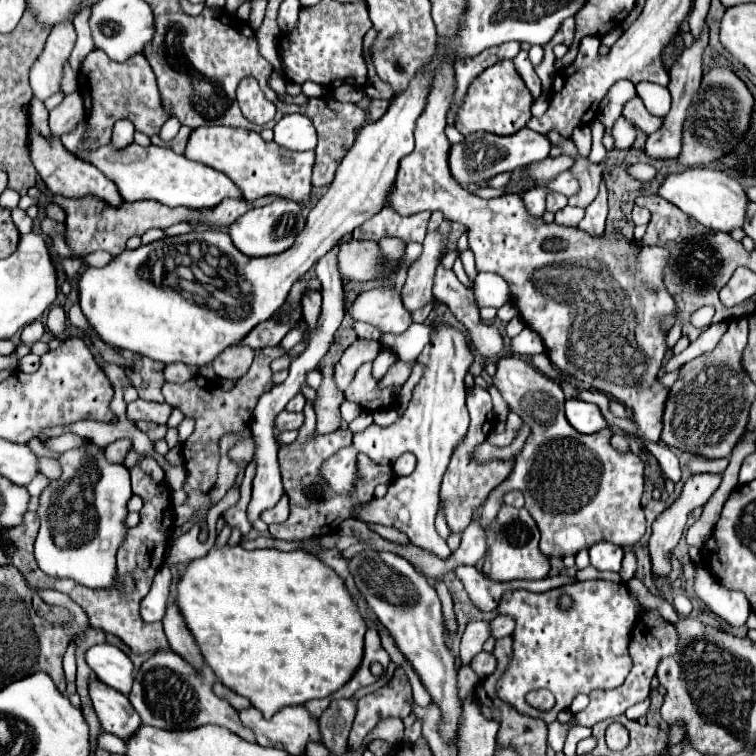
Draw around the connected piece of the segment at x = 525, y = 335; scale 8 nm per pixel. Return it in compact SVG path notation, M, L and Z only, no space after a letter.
M526 326L516 338L512 338L510 350L512 354L518 354L518 356L532 356L532 354L542 354L544 344L542 344L542 338L538 338L538 334Z

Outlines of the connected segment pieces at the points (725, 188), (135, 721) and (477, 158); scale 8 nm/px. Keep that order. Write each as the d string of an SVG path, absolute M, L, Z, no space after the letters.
M698 166L698 168L686 168L684 172L678 174L670 174L664 184L660 186L658 194L662 198L666 198L668 202L672 202L674 206L678 206L684 214L692 216L694 220L698 220L700 224L704 224L706 228L714 228L714 230L722 230L722 232L732 232L736 228L742 228L744 220L746 220L746 208L748 208L748 198L746 198L746 190L742 188L742 184L734 178L730 178L728 174L722 174L714 168L706 168L706 166Z
M92 682L90 698L94 702L96 714L106 732L126 740L142 724L142 720L138 718L138 712L130 706L130 700L122 696L118 690L102 682Z
M522 128L514 136L496 136L496 134L480 130L474 134L468 134L464 138L464 142L450 146L448 164L450 164L452 176L458 184L482 184L482 180L490 180L496 174L514 172L532 162L540 162L548 154L550 154L548 138L530 128Z

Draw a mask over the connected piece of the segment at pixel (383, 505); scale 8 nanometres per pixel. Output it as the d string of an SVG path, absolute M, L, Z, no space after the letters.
M440 322L432 326L430 342L418 356L418 362L424 366L424 374L414 388L408 410L400 420L392 426L368 426L364 432L354 434L352 448L356 452L364 452L378 464L388 464L389 457L397 457L397 451L410 451L418 464L414 474L398 478L388 488L384 498L374 498L370 504L358 508L358 520L394 526L400 532L408 534L410 542L430 550L440 558L450 556L448 544L438 536L434 528L434 518L440 504L440 486L446 466L450 462L452 452L458 448L458 442L466 438L468 430L468 410L466 410L466 392L464 392L464 376L474 362L474 354L470 352L466 336L450 326L448 322Z

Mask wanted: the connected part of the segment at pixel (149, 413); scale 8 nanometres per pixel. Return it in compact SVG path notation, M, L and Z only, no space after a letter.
M134 400L128 404L128 418L138 422L138 420L150 420L156 424L166 424L168 416L172 412L170 404L156 404L156 402L146 402L146 400Z

